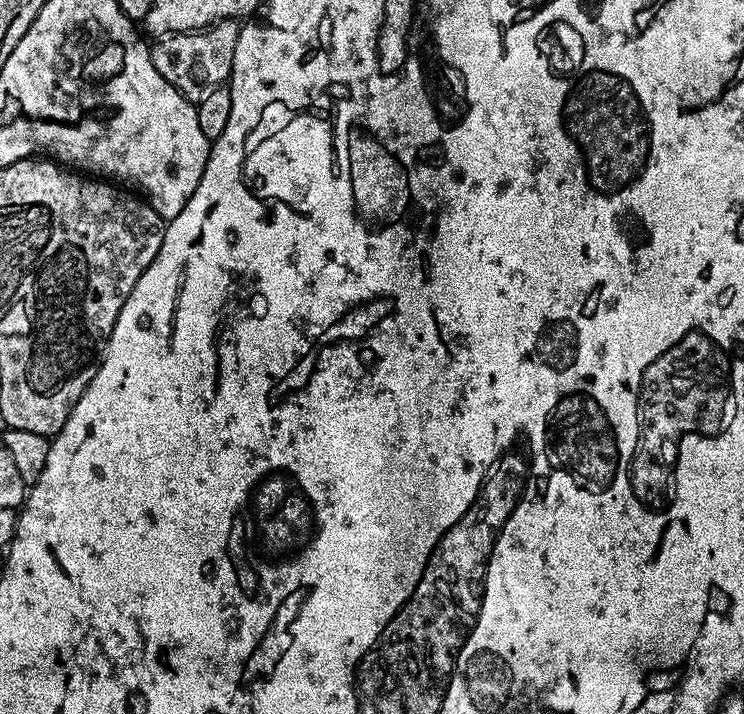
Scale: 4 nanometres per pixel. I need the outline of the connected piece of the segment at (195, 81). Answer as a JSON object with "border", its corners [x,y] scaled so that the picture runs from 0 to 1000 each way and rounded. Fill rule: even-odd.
{"border":[[[296,28],[267,45],[233,45],[203,63],[207,98],[212,98],[212,104],[250,139],[266,143],[310,108],[321,46],[323,34],[317,28]]]}

